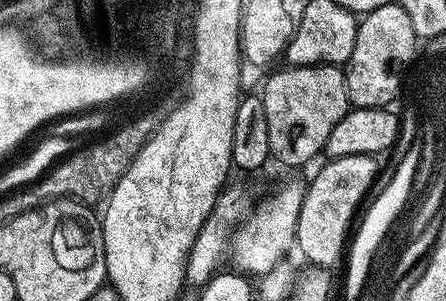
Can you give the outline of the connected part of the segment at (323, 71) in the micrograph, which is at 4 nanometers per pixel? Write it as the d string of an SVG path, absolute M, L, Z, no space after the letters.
M338 66L284 67L268 76L261 91L269 124L269 148L274 161L303 166L326 151L329 132L347 115L347 75Z

